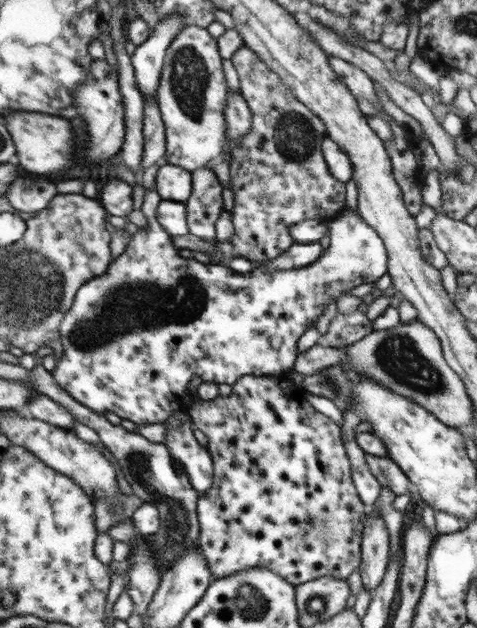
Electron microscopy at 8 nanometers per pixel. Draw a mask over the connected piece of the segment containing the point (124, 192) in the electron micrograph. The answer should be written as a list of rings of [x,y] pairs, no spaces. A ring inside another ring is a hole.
[[[113,179],[102,188],[102,205],[111,216],[127,218],[133,212],[133,188],[122,179]]]

